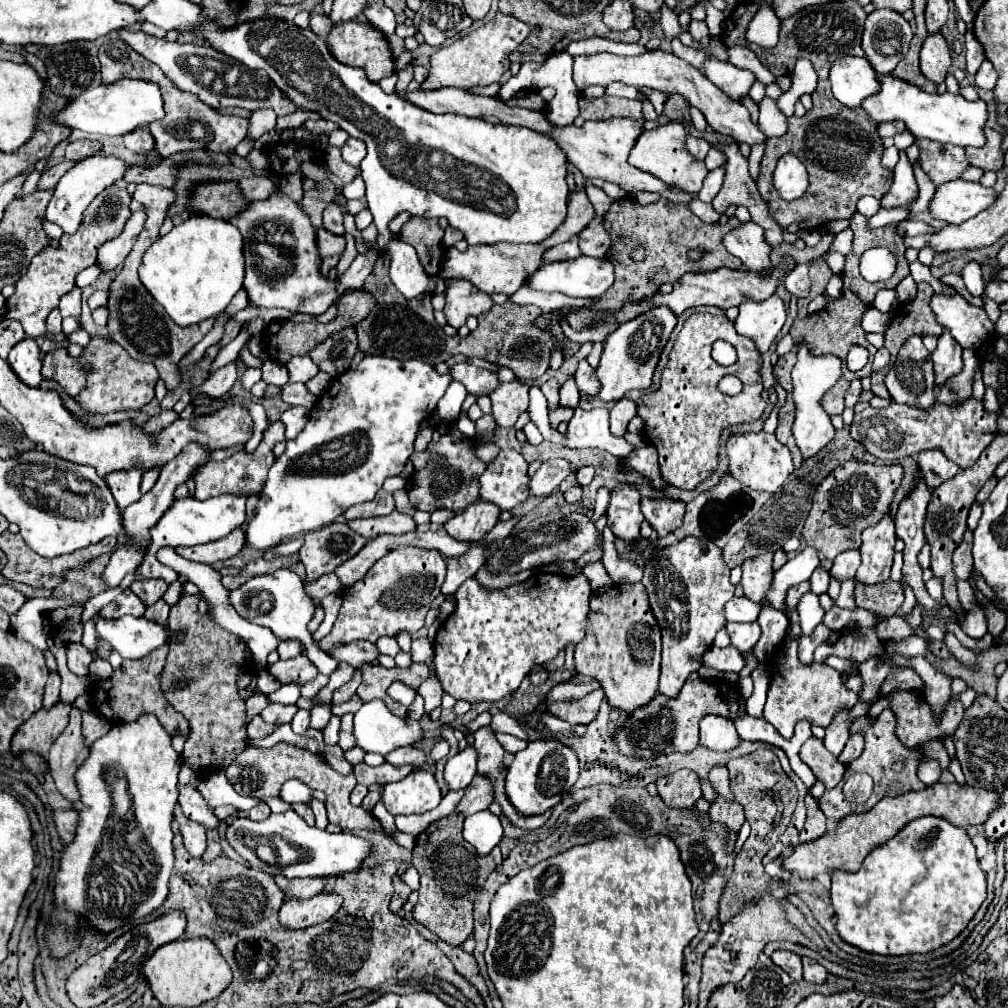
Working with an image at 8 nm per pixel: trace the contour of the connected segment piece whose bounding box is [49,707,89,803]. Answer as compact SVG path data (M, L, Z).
M73 707L69 725L57 737L57 741L51 745L51 753L49 753L51 777L57 785L57 789L73 803L79 801L75 773L83 765L87 755L89 755L89 751L83 745L83 735L81 735L81 711L77 707Z

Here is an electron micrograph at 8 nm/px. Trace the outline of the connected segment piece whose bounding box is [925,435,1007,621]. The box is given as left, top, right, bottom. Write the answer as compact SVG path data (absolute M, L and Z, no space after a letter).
M997 435L993 439L993 443L987 447L987 451L983 451L983 455L977 459L977 463L969 469L959 469L957 477L945 481L943 485L939 485L933 493L933 499L929 503L927 509L927 519L925 519L925 535L927 541L931 545L931 569L935 577L943 579L943 599L947 601L947 605L951 605L955 611L959 611L959 621L963 619L963 607L957 601L957 589L955 589L955 575L951 569L951 555L957 549L957 545L963 539L963 533L967 529L967 515L969 509L975 501L975 495L979 493L979 489L983 487L983 483L975 483L975 481L987 481L993 475L991 463L999 463L1003 459L1003 453L1007 453L1007 435Z

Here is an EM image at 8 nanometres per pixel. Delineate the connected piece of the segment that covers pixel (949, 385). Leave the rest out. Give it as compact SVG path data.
M973 349L963 351L963 369L957 375L953 375L949 381L945 381L945 385L939 387L939 395L937 395L939 403L961 405L973 395L973 379L979 365L977 359L979 357Z

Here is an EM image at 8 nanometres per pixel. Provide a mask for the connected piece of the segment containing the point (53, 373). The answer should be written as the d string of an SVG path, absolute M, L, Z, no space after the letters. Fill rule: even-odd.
M65 347L45 353L43 357L43 377L55 379L69 395L81 393L85 389L85 365L73 359Z

